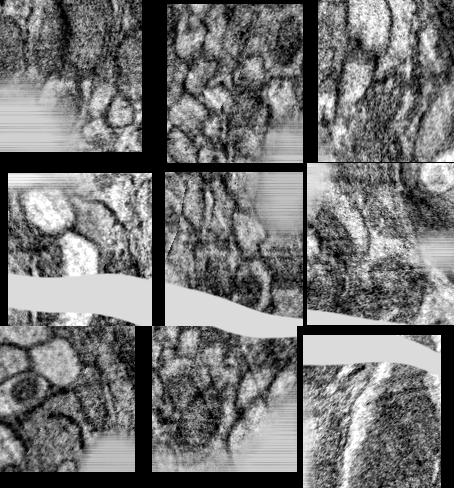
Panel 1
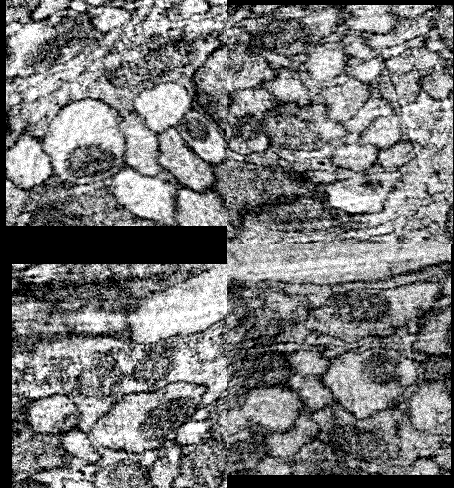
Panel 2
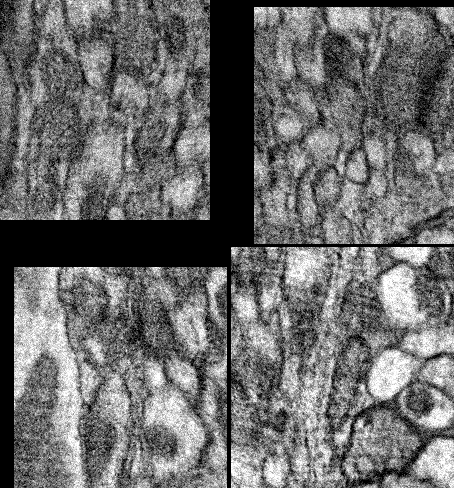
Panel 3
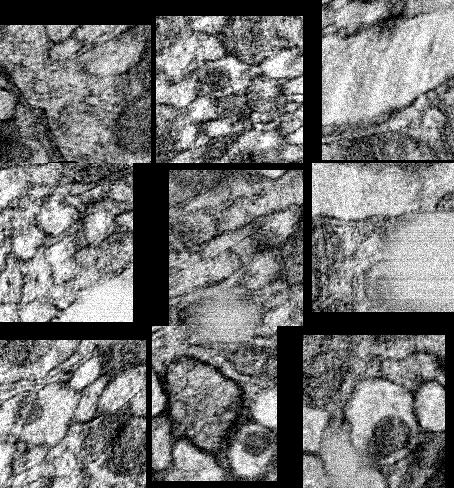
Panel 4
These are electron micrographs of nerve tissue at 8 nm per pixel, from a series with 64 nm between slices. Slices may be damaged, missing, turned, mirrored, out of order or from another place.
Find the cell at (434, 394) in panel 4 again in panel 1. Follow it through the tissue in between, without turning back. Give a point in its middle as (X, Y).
(45, 208)

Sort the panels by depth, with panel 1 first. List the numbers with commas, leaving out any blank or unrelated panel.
1, 3, 2, 4

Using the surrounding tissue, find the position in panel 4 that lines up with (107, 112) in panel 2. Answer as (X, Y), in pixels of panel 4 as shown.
(354, 407)

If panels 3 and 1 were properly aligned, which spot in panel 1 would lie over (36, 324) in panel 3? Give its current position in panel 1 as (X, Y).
(453, 295)

